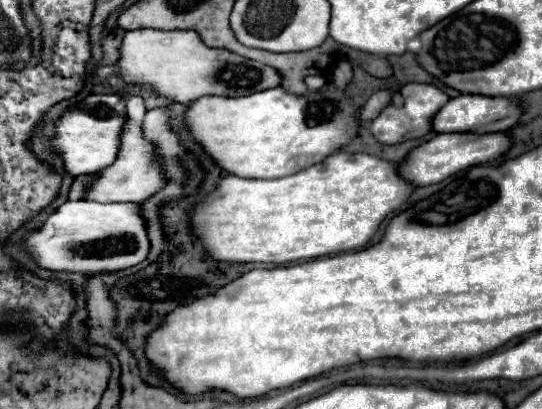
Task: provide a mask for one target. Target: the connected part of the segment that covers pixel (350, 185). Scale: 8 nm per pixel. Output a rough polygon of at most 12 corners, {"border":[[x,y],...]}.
{"border":[[338,151],[228,175],[192,217],[208,253],[292,263],[370,243],[416,185]]}

